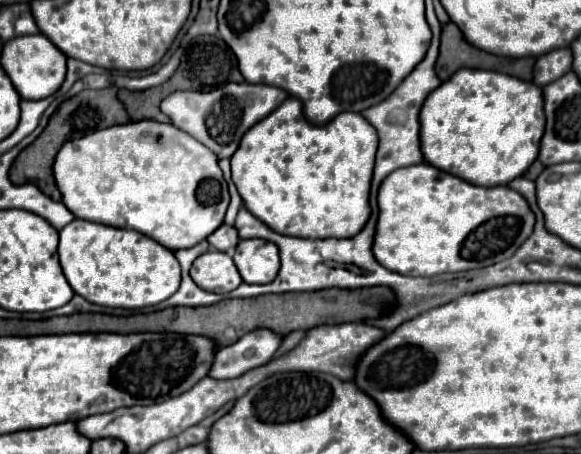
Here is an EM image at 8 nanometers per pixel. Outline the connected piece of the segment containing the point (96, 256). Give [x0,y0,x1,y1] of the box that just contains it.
[59,218,181,310]

